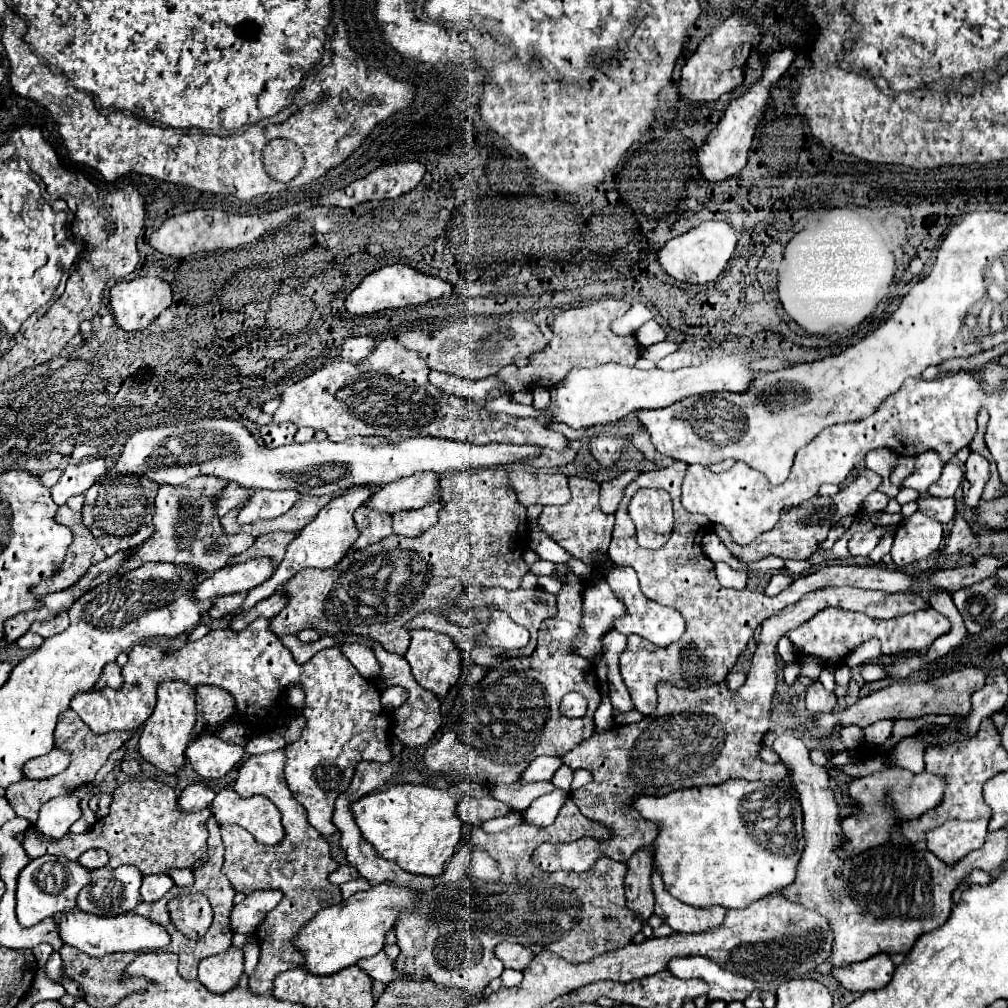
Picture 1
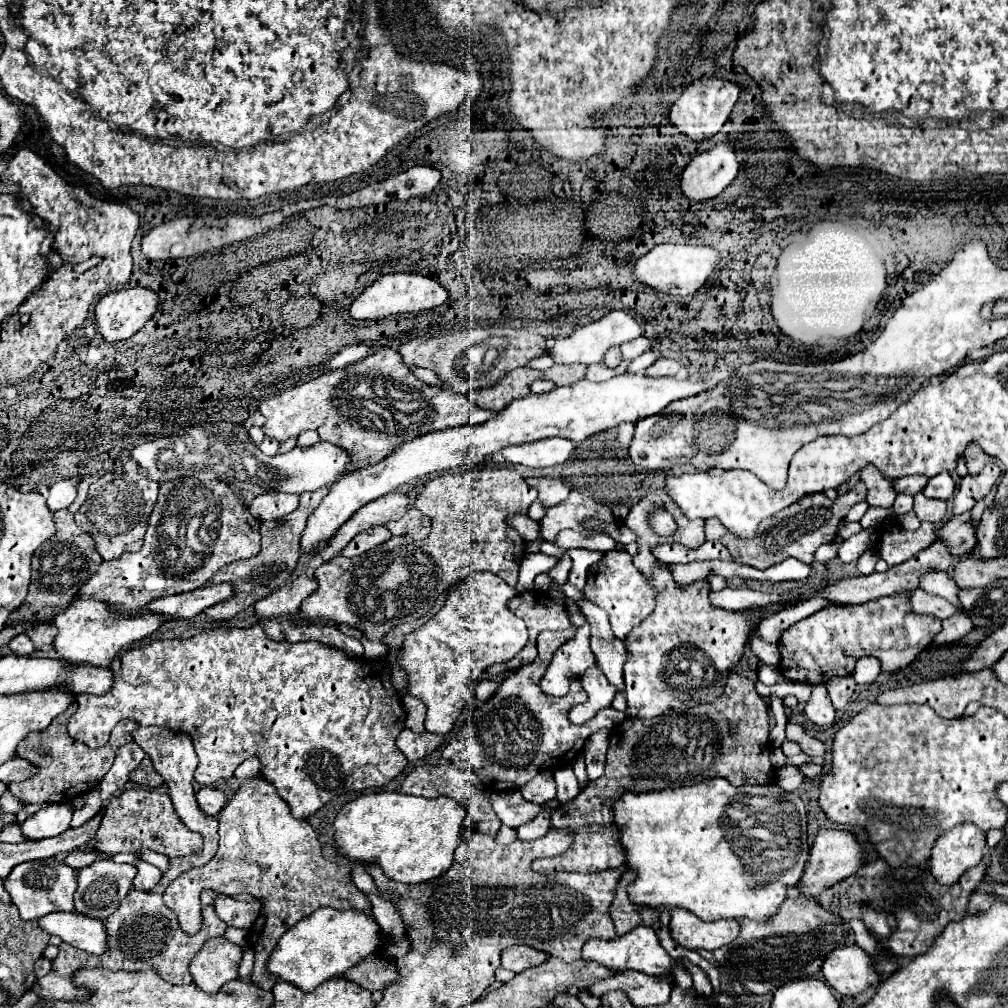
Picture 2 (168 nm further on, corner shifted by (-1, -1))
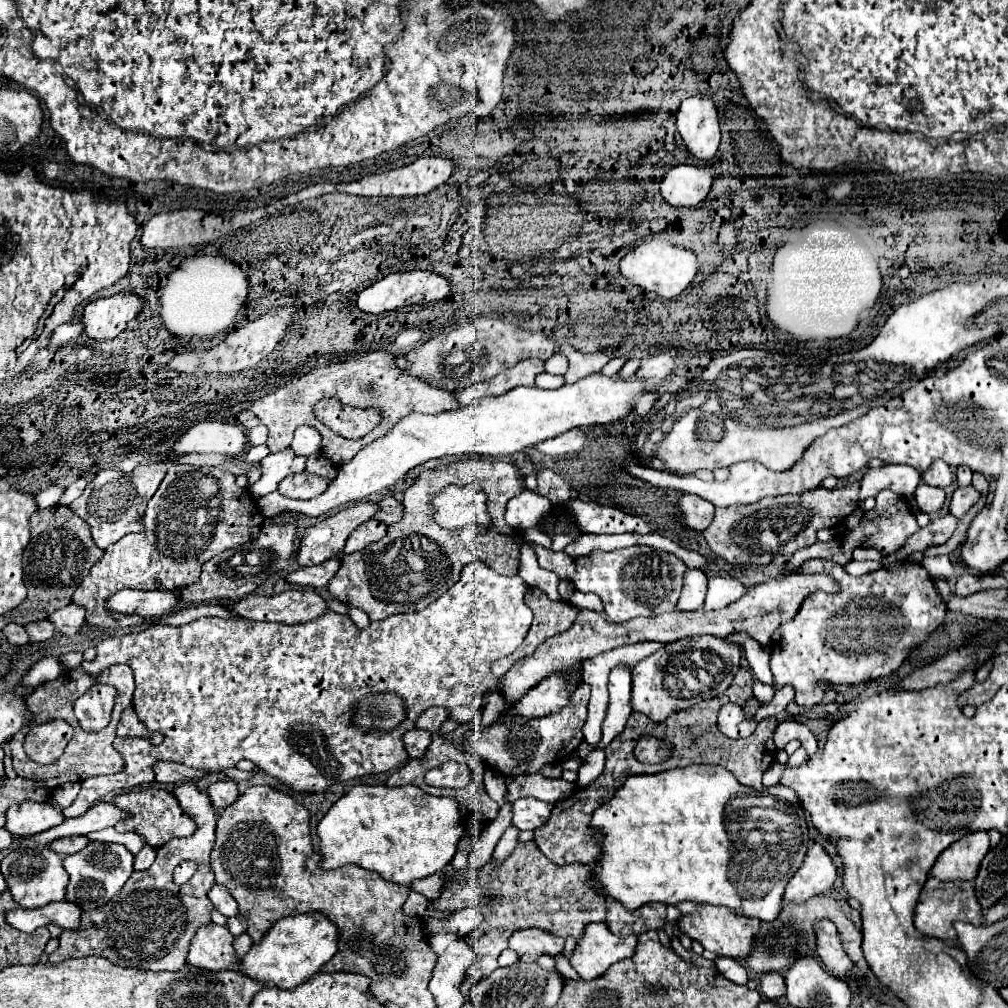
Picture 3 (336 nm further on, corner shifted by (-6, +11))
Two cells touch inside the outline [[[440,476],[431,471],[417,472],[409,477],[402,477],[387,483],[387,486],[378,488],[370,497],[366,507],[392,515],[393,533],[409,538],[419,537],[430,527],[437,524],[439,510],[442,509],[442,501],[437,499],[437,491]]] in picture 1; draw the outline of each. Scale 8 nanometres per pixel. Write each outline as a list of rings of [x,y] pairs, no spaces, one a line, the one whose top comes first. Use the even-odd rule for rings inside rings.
[[[431,471],[417,472],[378,488],[366,507],[393,515],[398,511],[414,511],[437,499],[440,476]]]
[[[436,499],[422,509],[394,513],[392,515],[393,533],[409,538],[419,537],[437,524],[440,509],[442,509],[442,501]]]

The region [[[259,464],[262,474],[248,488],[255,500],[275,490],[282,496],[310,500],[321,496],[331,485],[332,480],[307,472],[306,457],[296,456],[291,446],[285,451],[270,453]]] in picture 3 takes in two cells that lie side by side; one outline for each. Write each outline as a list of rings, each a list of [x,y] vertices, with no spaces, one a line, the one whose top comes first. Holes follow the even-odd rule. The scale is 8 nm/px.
[[[291,446],[287,447],[285,451],[276,454],[270,453],[259,464],[262,474],[259,480],[250,484],[248,488],[255,500],[278,490],[283,478],[306,471],[306,457],[296,456]]]
[[[302,471],[283,478],[278,486],[278,492],[289,498],[310,500],[310,498],[321,496],[331,485],[331,481],[324,476]]]

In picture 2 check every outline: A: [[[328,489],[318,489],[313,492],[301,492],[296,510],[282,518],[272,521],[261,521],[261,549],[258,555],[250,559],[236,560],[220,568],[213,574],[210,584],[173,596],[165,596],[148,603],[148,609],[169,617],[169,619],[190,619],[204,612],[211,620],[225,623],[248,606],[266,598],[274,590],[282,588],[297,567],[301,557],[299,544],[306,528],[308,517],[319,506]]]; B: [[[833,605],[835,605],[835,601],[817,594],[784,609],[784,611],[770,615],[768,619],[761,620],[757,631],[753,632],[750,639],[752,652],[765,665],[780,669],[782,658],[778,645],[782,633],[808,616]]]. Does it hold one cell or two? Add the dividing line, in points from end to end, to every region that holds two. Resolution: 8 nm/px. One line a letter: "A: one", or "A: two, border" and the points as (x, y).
A: two, border (210, 584), (231, 581), (234, 584), (234, 594), (230, 598), (213, 603), (203, 611)
B: two, border (757, 631), (756, 633), (765, 642), (769, 645), (777, 646)

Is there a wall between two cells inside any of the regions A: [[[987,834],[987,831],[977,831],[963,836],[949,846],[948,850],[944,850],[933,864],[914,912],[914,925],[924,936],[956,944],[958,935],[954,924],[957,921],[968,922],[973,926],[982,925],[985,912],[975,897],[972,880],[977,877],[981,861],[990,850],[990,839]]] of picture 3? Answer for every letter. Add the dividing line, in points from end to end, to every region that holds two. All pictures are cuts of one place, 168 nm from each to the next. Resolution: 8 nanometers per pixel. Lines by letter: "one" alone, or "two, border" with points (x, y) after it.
A: two, border (930, 877), (935, 877), (939, 880), (971, 881)

